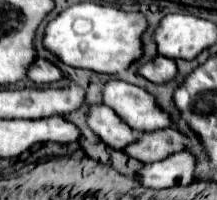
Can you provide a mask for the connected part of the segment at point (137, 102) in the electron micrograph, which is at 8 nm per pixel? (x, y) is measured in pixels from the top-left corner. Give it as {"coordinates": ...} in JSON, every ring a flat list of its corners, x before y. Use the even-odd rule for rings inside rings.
{"coordinates":[[109,80,103,84,103,102,137,132,173,128,171,114,161,110,155,102,155,96,139,86,121,80]]}

